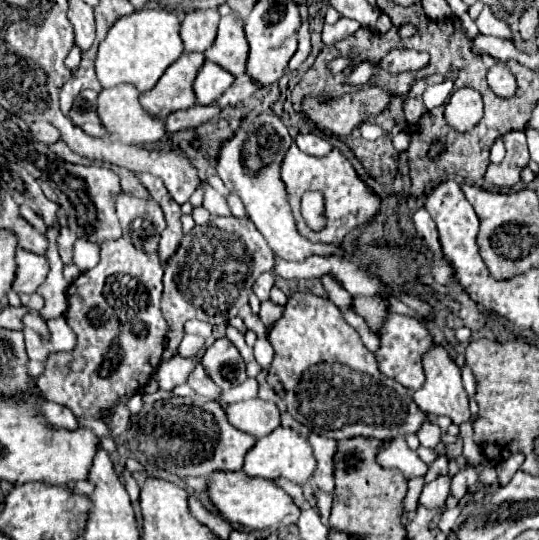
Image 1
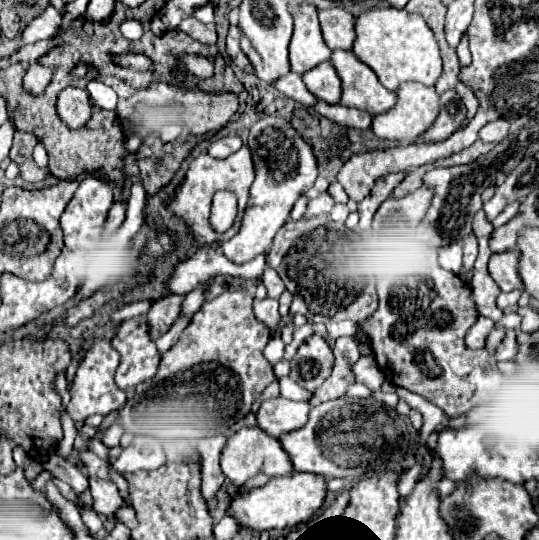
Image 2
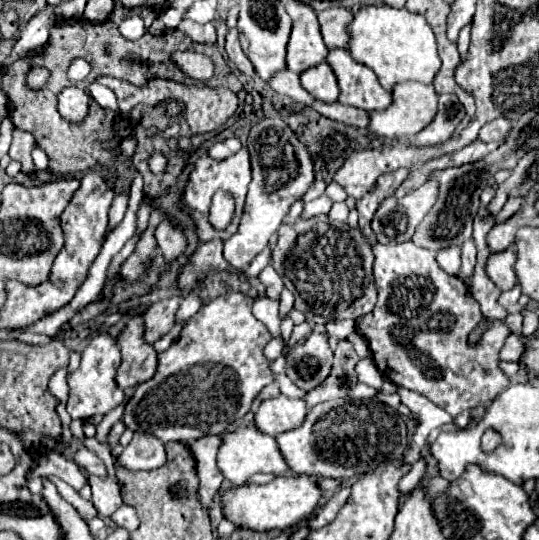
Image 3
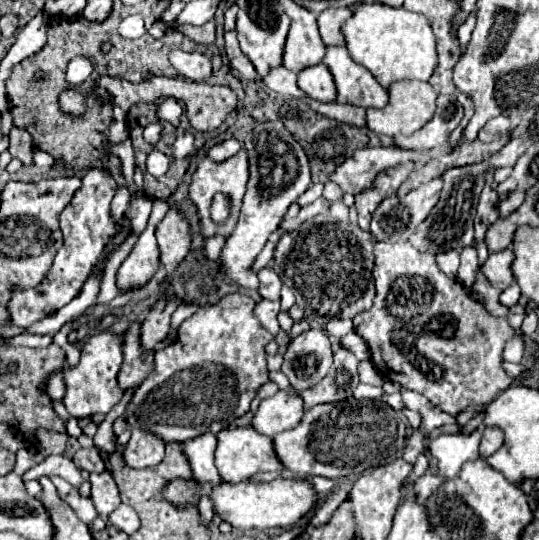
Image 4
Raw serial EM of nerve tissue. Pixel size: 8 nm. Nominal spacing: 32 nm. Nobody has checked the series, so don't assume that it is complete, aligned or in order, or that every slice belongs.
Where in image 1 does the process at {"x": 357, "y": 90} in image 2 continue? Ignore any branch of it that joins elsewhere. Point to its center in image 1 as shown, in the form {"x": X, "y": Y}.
{"x": 173, "y": 91}

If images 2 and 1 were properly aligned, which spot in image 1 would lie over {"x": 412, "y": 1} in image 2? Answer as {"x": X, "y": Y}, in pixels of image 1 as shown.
{"x": 126, "y": 1}

